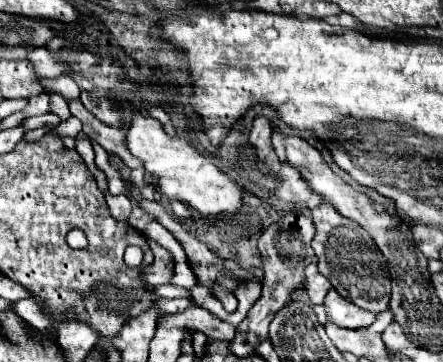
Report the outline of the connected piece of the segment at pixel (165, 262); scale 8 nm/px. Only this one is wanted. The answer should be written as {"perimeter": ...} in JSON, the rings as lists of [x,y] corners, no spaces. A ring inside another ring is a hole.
{"perimeter":[[[149,240],[149,246],[155,254],[155,262],[147,268],[143,268],[143,274],[141,274],[141,280],[149,286],[149,288],[155,288],[159,284],[169,284],[171,276],[173,276],[173,268],[175,268],[175,262],[171,258],[171,254],[161,248],[159,244],[155,244],[153,240]]]}

